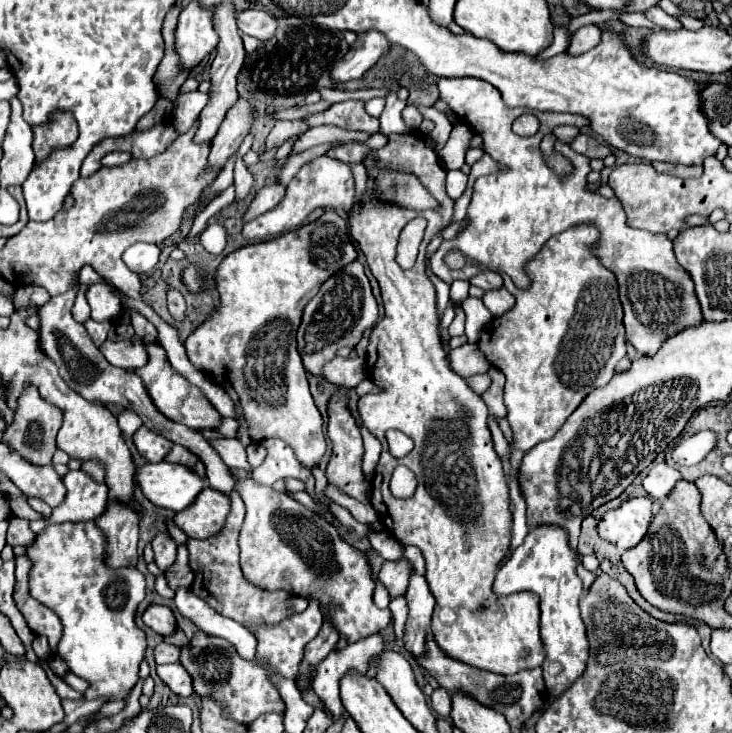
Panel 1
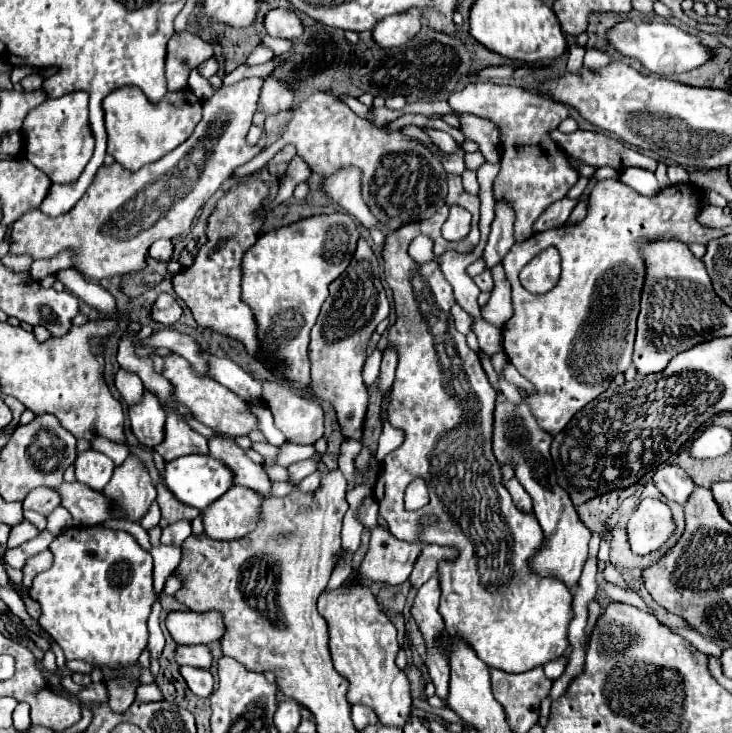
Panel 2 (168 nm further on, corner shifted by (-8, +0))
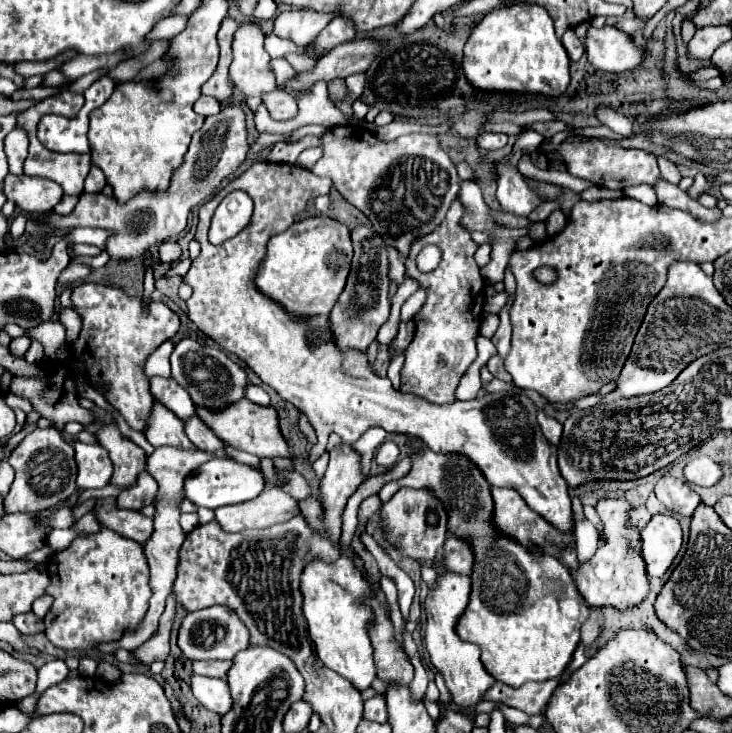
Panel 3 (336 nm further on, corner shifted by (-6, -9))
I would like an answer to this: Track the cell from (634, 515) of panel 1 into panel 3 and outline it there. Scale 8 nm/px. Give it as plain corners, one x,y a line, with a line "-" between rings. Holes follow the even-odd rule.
657,514
641,530
643,558
649,576
663,576
683,544
683,532
675,516

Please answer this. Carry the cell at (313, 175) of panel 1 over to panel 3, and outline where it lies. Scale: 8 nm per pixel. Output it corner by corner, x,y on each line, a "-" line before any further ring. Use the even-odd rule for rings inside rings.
388,246
387,247
388,258
390,264
388,277
391,281
402,284
405,280
405,266
402,262
401,255
395,248

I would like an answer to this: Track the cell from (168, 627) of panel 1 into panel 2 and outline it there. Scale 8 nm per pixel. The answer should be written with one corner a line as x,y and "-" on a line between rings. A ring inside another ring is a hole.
171,611
165,625
179,645
205,645
219,641
223,635
223,619
217,611
195,613
195,611

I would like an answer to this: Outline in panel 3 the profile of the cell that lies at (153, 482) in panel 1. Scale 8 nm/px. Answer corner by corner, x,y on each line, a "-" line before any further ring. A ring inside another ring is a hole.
213,458
207,464
199,468
197,474
189,476
185,482
185,496
195,504
195,506
205,506
205,508
219,508
227,504
241,504
257,498
265,490
265,478
259,468
247,466
243,462
235,462
231,458

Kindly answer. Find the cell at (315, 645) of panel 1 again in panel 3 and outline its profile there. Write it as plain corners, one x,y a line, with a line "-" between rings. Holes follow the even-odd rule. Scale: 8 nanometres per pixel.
411,488
397,490
393,498
387,504
383,504
381,516
389,544
395,544
399,550
403,550
403,554
413,558
415,562
435,558
437,552
443,548
447,534
447,512
429,490
411,490

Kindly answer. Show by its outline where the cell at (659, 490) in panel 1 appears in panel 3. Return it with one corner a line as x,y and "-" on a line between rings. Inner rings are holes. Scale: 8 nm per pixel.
665,474
657,484
655,484
655,496
659,498
659,502
677,514
683,516
693,516
695,508
699,506
699,496
683,482
677,480
669,474

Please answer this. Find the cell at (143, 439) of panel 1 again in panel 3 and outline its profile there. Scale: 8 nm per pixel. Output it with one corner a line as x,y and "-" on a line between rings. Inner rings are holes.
95,282
75,286
71,302
73,310
79,312
83,320
79,336
85,340
85,350
77,350
73,356
85,364
93,388
97,388
107,402
125,416
133,430
143,432
153,404
149,378
145,376
143,366
153,350
177,334
179,316
163,302
151,300
149,306
143,308
139,296
129,296
115,286

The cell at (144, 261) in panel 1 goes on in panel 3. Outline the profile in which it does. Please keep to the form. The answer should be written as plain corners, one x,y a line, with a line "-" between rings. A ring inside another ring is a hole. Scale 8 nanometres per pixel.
163,242
159,246
159,254
161,254
161,262
167,262
167,264
173,264
179,260
181,256
181,246
177,242

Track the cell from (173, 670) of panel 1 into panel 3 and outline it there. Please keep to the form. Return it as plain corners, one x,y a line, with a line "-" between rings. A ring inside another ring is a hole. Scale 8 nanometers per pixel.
193,676
191,688
195,698
211,712
225,714
231,708
231,692
225,680
221,678
207,678
207,676

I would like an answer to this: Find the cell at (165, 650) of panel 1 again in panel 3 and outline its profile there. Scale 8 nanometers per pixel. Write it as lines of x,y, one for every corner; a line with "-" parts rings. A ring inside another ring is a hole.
207,660
207,662
193,662
193,672
201,676
215,676
227,678
227,670
231,668
231,660

